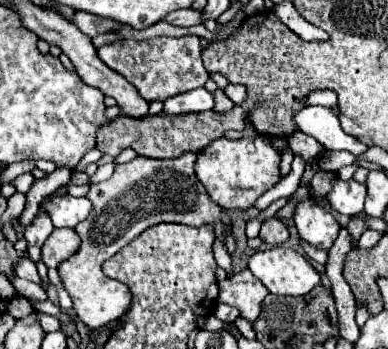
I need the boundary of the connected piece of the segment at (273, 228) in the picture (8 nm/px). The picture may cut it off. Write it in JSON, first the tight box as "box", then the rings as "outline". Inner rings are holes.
{"box":[260,217,290,245],"outline":[[[272,217],[272,219],[266,219],[266,221],[262,223],[260,239],[262,239],[266,245],[282,245],[288,237],[290,237],[288,227],[286,227],[280,219]]]}

